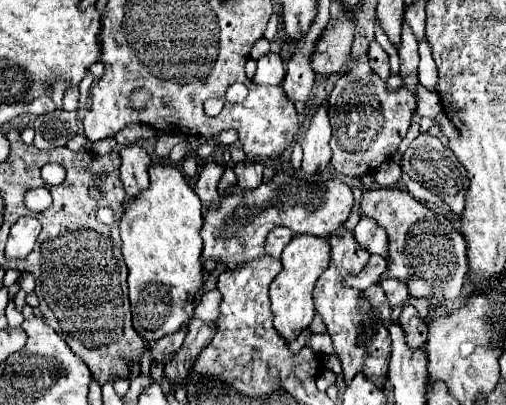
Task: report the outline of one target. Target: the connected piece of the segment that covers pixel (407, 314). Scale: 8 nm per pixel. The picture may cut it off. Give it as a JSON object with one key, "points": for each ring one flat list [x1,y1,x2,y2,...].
{"points":[[406,306,398,318,398,324,402,326,404,330,404,338,406,338,406,344,416,350,420,346,426,344,426,334,428,334,428,322,426,320,420,320,416,316,416,308,412,306]]}

